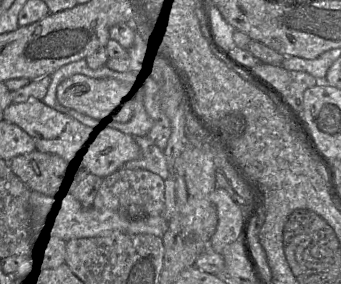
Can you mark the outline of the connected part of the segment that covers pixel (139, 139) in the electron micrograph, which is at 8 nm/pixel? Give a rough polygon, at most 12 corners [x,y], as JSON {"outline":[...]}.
{"outline":[[133,136],[141,155],[121,169],[143,169],[167,180],[168,163],[148,136]]}

